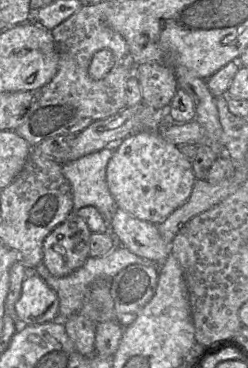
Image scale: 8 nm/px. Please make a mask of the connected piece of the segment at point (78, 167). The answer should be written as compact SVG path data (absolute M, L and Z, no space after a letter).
M114 146L105 147L62 163L62 173L72 189L73 213L82 207L93 206L102 214L109 231L117 207L107 186L106 167L114 149Z

